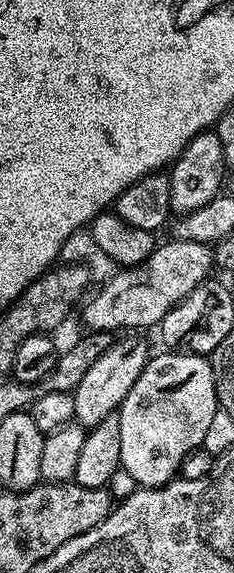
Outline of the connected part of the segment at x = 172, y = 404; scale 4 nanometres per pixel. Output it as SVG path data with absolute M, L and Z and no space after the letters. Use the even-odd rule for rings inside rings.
M168 350L163 353L165 356L153 355L148 361L148 365L142 370L142 374L138 378L138 382L134 382L134 386L130 386L130 394L126 394L126 398L120 403L118 415L120 417L120 425L122 426L122 454L120 455L120 467L129 472L137 486L141 488L160 488L170 481L179 473L180 464L184 461L184 457L197 451L203 445L206 438L206 430L210 430L210 422L214 422L214 414L218 411L216 402L216 387L214 386L214 374L212 373L211 363L203 355L189 354L183 350Z

